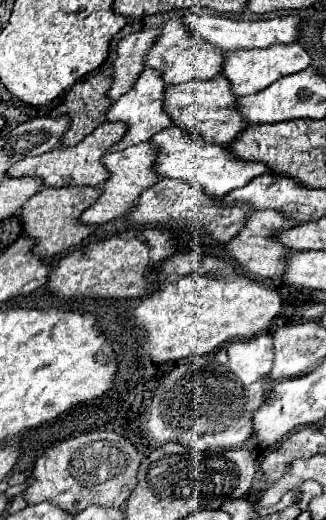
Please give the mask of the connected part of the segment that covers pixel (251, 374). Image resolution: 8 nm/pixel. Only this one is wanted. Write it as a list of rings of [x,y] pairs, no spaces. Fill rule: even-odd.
[[[256,335],[254,339],[228,343],[228,367],[244,385],[262,379],[272,369],[272,337]]]

